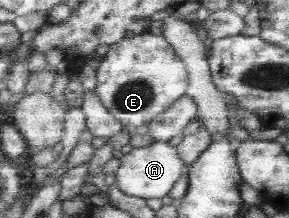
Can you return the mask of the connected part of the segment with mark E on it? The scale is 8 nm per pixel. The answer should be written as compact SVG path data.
M150 32L125 38L124 40L118 41L116 44L110 46L109 51L102 58L100 58L98 63L95 65L95 69L97 71L97 83L95 86L96 94L100 97L103 105L112 113L112 116L117 118L123 126L128 126L130 130L133 130L136 126L147 125L150 120L159 117L162 112L170 106L170 104L176 103L178 98L185 94L189 81L189 76L183 60L176 54L176 51L172 48L172 46L168 44L168 41L164 38L164 35L156 35Z

